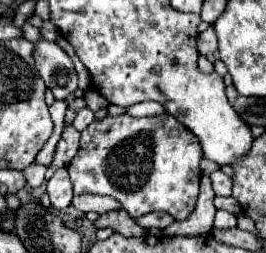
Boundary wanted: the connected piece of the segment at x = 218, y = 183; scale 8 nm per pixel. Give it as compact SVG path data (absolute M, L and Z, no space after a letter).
M217 169L215 173L211 173L211 183L213 183L213 191L215 191L215 195L223 195L223 197L227 197L227 195L231 195L231 177L229 175L225 175L221 169Z

